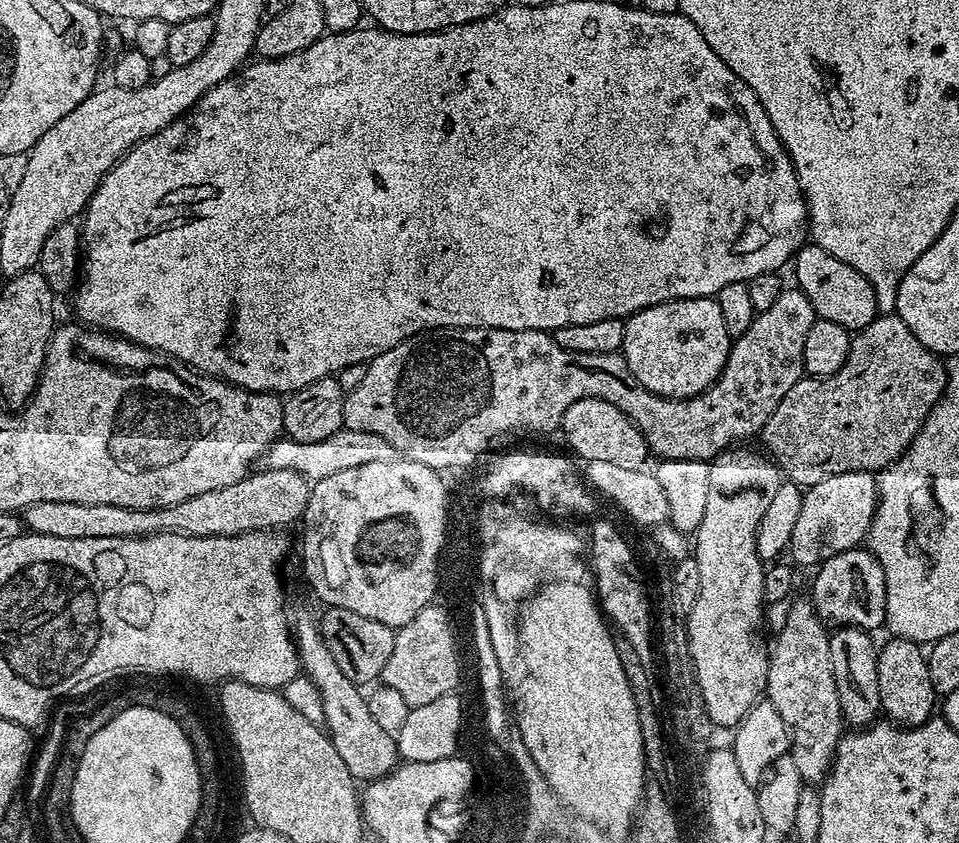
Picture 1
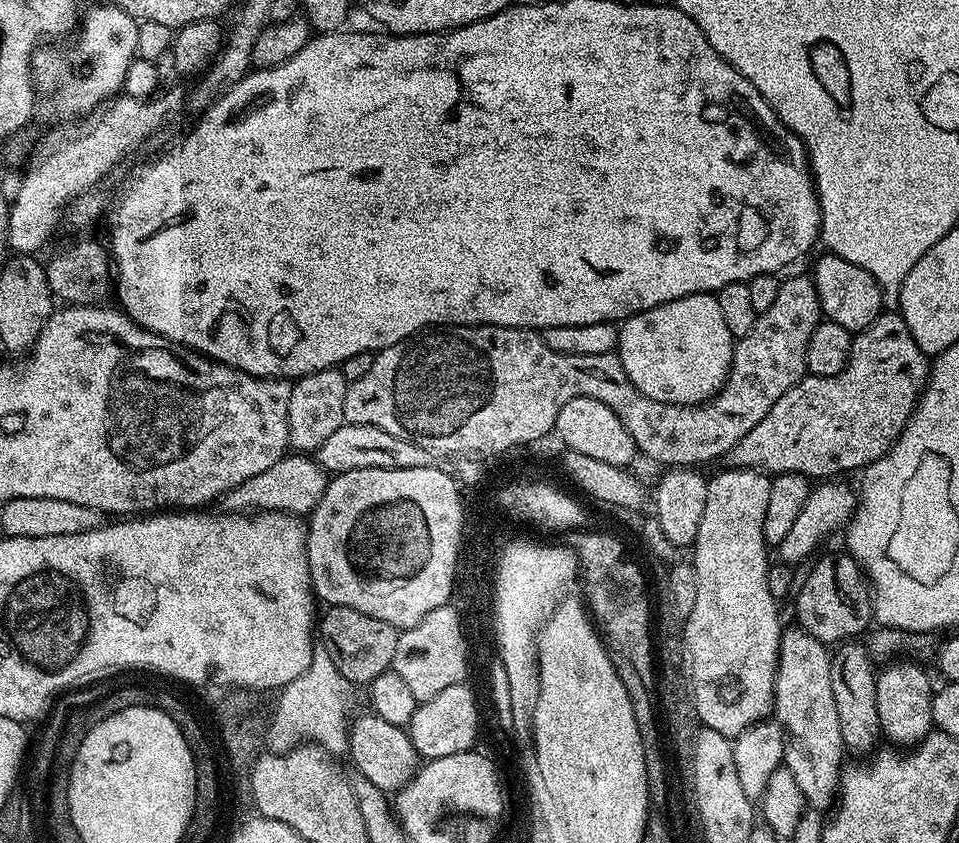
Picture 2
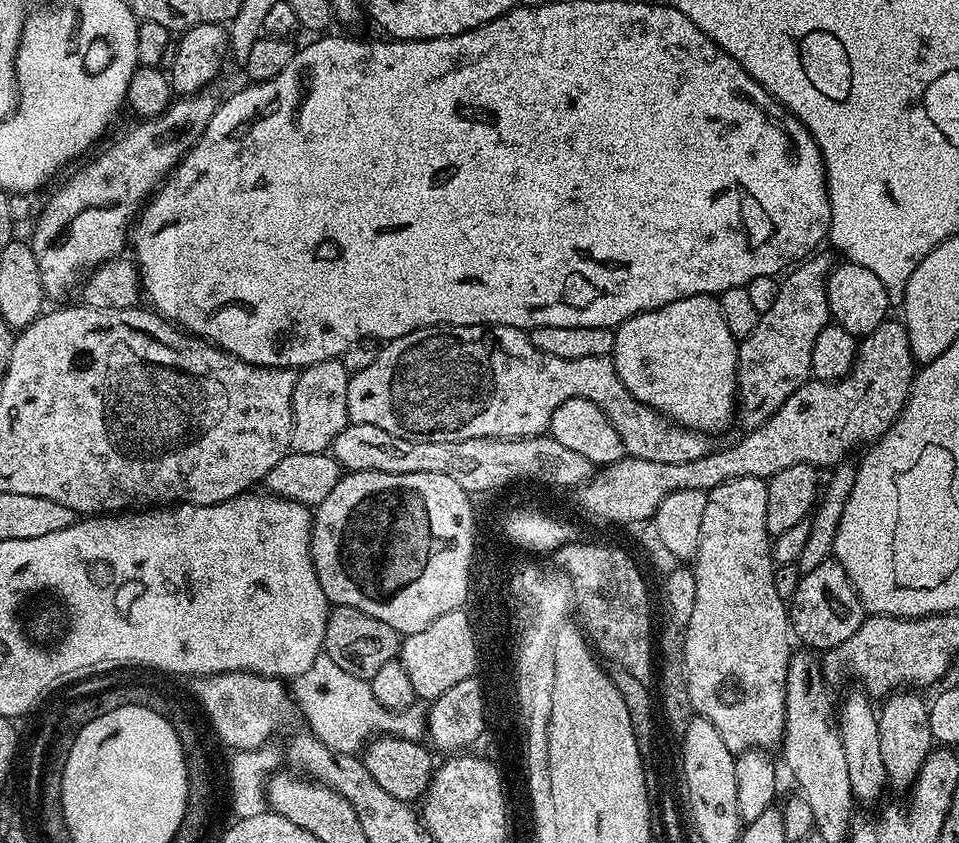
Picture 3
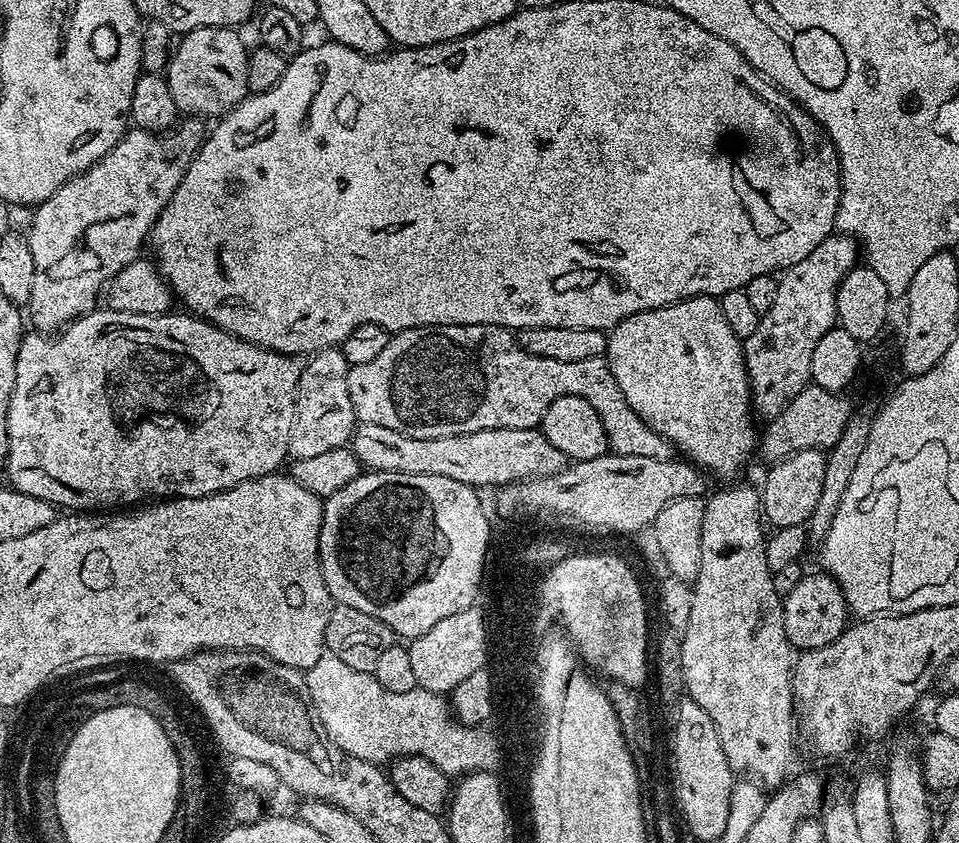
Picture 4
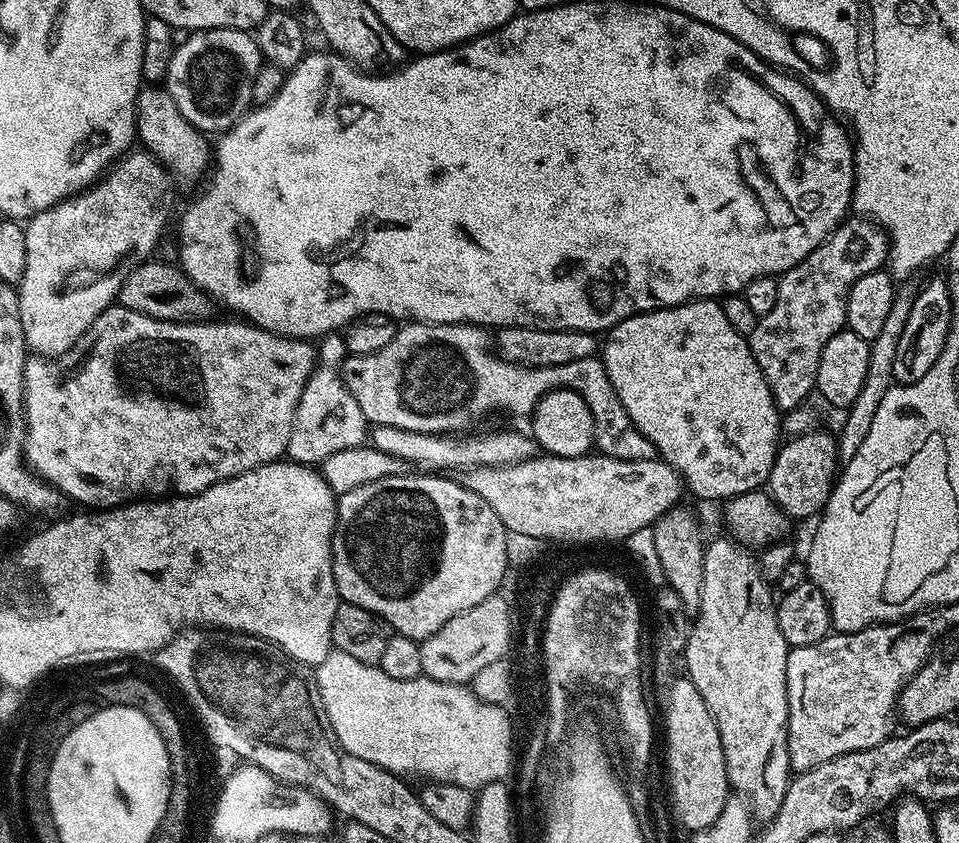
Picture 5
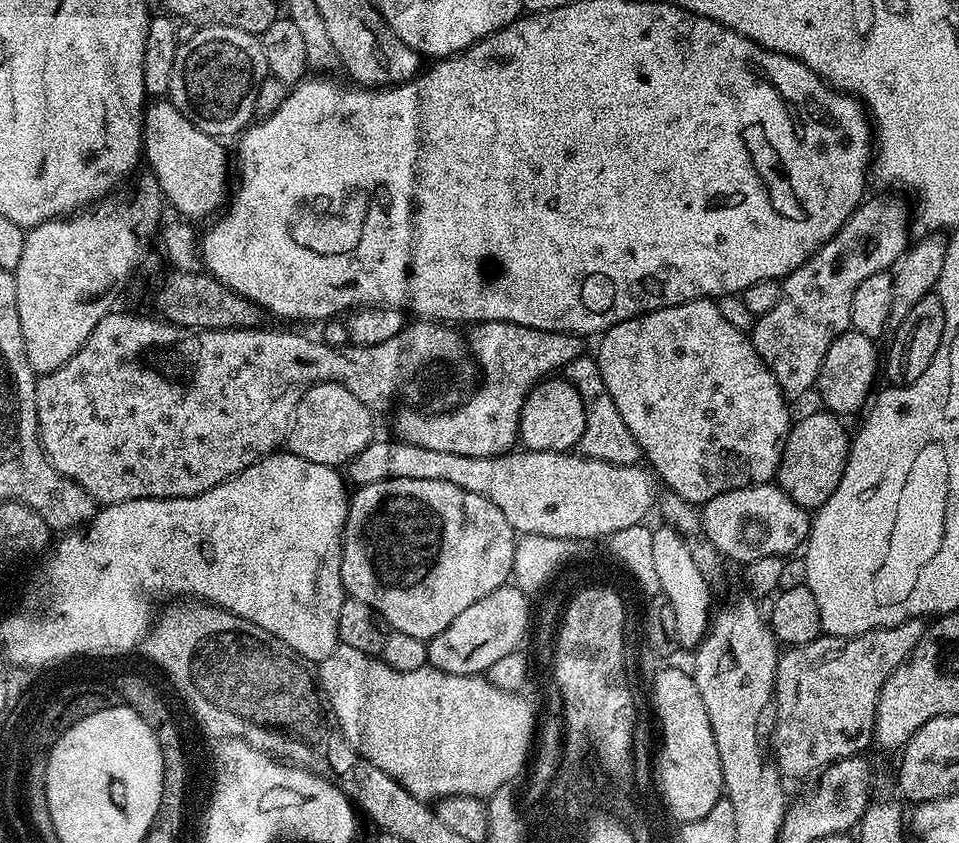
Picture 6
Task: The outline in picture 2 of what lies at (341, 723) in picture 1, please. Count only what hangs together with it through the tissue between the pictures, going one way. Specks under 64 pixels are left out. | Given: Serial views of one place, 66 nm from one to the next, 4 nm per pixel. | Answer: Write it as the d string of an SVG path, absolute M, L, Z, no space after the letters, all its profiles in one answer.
M375 714L360 716L351 721L348 729L347 755L359 775L366 777L378 790L395 794L406 787L422 763L422 757L414 750L414 742L401 725L391 724Z

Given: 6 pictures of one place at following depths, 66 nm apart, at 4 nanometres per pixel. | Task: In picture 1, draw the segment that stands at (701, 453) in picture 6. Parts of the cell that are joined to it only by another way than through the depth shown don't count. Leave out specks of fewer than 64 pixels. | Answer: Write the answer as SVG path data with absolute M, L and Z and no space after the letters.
M699 296L685 300L667 300L627 317L624 320L622 355L641 388L656 396L665 396L668 400L688 400L699 392L706 391L713 382L720 379L732 342L733 337L728 335L718 302L711 296Z

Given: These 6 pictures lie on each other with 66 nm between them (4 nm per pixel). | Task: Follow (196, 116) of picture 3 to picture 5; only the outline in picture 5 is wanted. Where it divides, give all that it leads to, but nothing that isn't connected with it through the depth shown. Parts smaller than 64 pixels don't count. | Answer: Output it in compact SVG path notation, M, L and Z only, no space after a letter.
M136 151L121 156L91 188L37 212L27 221L26 274L18 285L18 310L29 353L51 358L69 352L93 322L117 303L128 275L157 251L172 212L174 180L151 152Z

